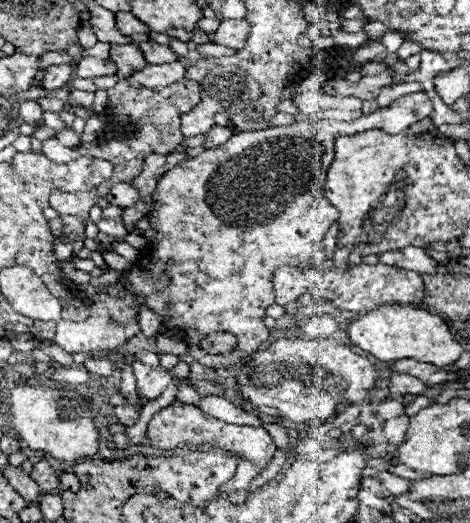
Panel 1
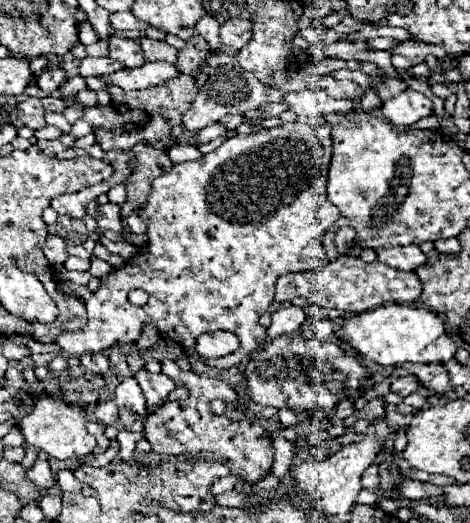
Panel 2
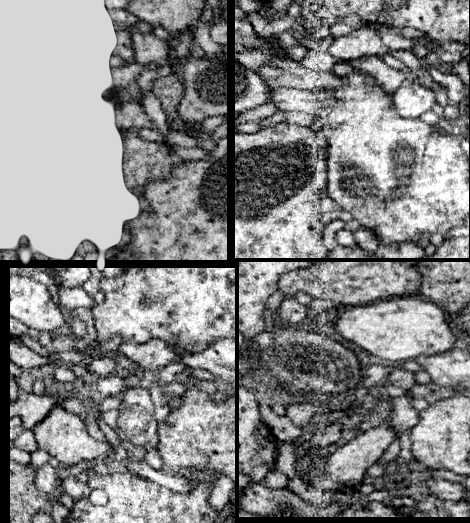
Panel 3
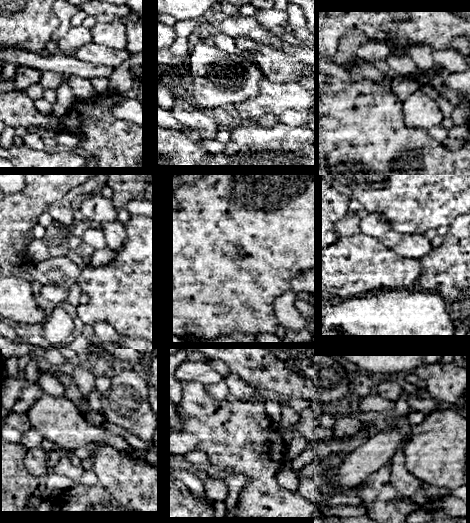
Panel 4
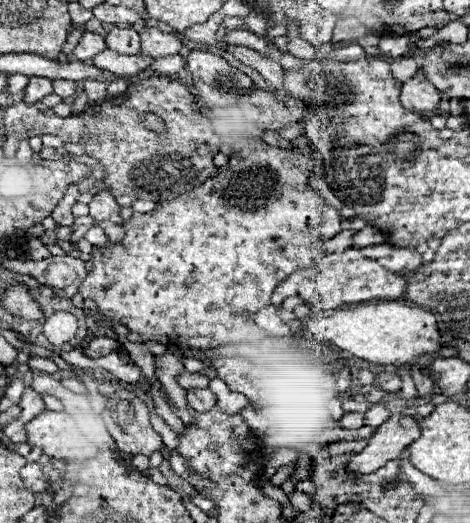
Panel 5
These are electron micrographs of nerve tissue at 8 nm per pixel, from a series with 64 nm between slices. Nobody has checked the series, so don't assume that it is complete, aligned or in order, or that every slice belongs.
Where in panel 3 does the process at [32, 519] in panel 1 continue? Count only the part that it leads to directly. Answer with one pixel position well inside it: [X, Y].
[43, 519]

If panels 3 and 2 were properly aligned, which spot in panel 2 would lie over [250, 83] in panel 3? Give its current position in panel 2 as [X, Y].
[251, 87]

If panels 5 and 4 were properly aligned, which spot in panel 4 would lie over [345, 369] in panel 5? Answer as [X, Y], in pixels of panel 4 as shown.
[341, 376]

